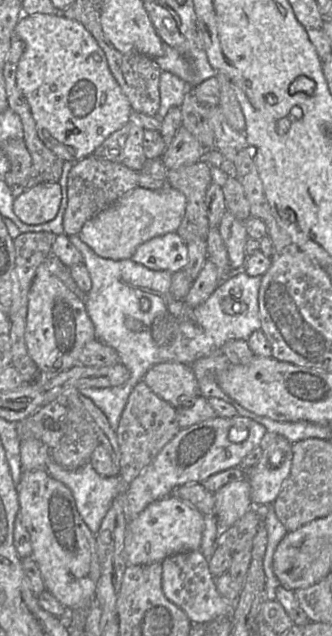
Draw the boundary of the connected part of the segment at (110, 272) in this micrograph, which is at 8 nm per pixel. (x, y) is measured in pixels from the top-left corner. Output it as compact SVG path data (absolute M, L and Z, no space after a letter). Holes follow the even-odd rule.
M77 235L68 237L82 254L83 264L92 280L85 305L97 339L115 349L120 363L129 371L129 378L123 385L78 389L80 394L89 398L105 414L114 431L119 426L131 391L153 365L165 362L192 365L196 360L210 356L213 352L221 352L221 347L226 342L235 339L248 340L254 331L261 329L258 300L261 276L250 276L243 270L235 271L221 282L204 303L192 308L185 300L176 300L171 295L172 273L169 271L151 270L132 259L102 258ZM143 297L150 301L147 311L140 307ZM128 318L142 322L143 330L134 332L128 329Z

